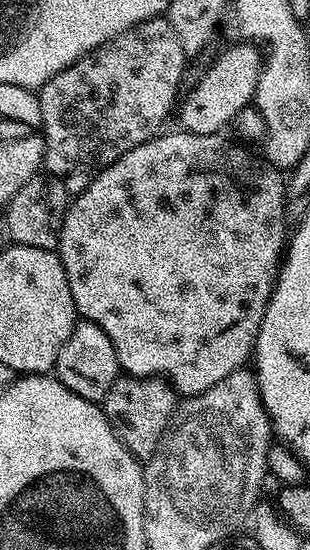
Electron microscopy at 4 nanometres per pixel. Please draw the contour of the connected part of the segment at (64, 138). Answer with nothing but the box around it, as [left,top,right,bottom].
[37,16,188,176]

